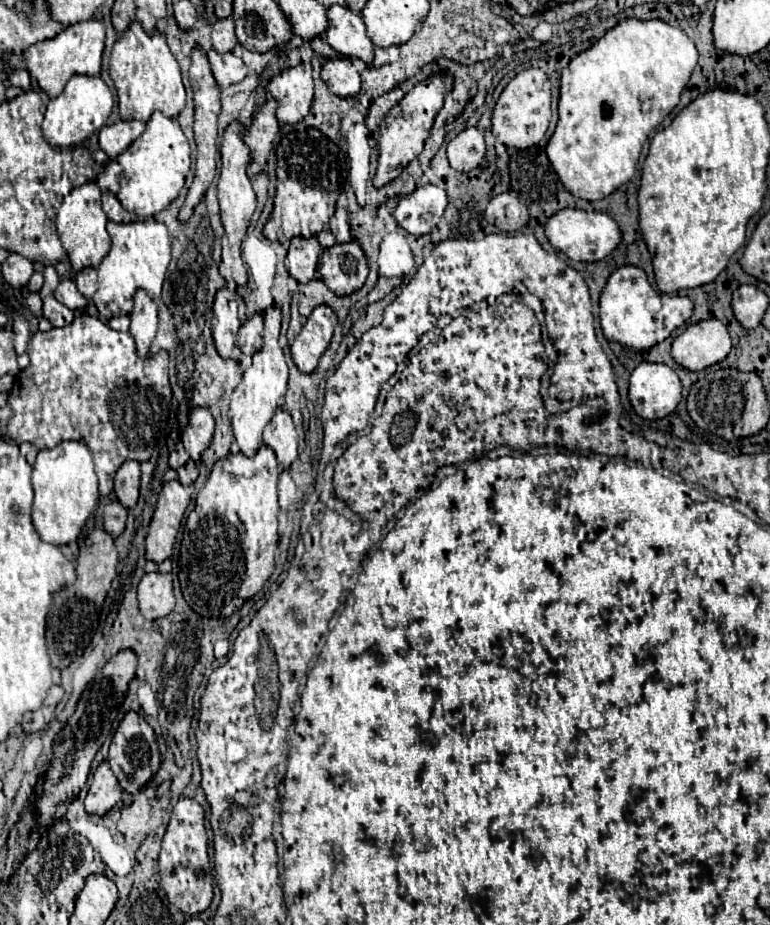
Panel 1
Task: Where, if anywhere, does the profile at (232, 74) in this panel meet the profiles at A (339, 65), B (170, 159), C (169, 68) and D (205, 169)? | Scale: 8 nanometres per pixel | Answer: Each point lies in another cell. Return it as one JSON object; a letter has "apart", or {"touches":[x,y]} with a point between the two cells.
{"A":"apart","B":"apart","C":"apart","D":{"touches":[212,72]}}

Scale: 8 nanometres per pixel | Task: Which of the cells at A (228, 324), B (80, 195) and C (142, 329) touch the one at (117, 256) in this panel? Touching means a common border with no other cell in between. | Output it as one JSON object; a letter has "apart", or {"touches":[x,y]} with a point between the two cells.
{"A":"apart","B":{"touches":[110,243]},"C":{"touches":[135,293]}}

